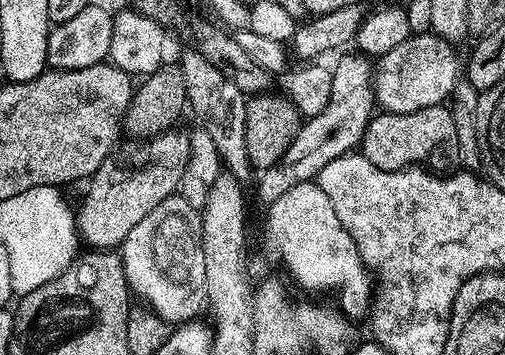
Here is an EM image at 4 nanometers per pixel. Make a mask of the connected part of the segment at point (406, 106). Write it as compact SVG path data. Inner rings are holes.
M412 34L400 46L392 46L377 61L372 76L374 99L387 112L408 114L451 99L451 92L460 81L460 60L455 46L445 36Z

